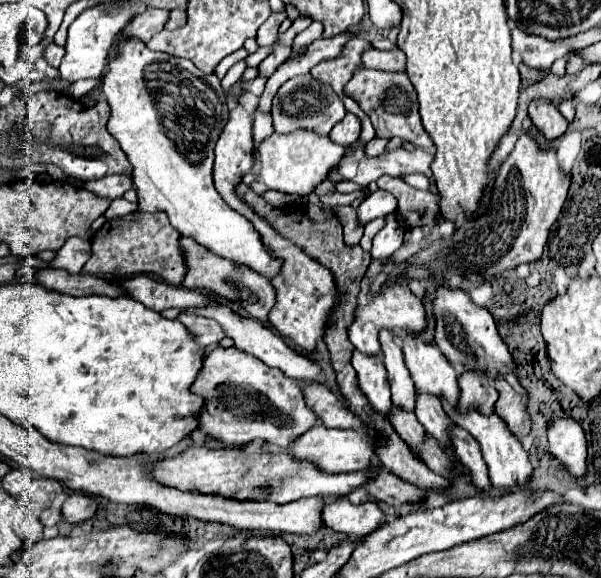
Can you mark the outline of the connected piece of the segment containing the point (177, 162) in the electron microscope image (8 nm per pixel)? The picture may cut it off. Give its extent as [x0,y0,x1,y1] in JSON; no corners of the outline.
[102,39,280,277]

